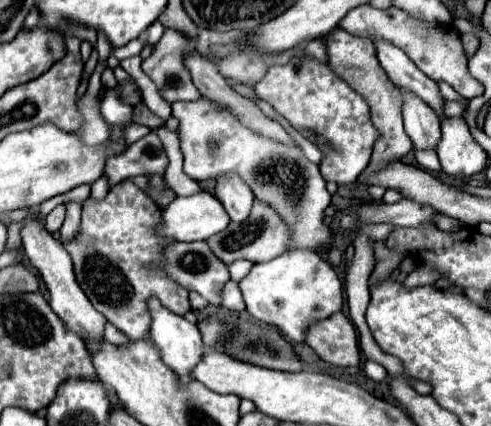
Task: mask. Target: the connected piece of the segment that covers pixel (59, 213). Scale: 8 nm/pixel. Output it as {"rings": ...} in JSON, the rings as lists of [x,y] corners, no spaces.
{"rings":[[[56,206],[48,216],[46,216],[46,228],[50,232],[58,232],[60,226],[64,222],[64,208],[62,206]]]}

